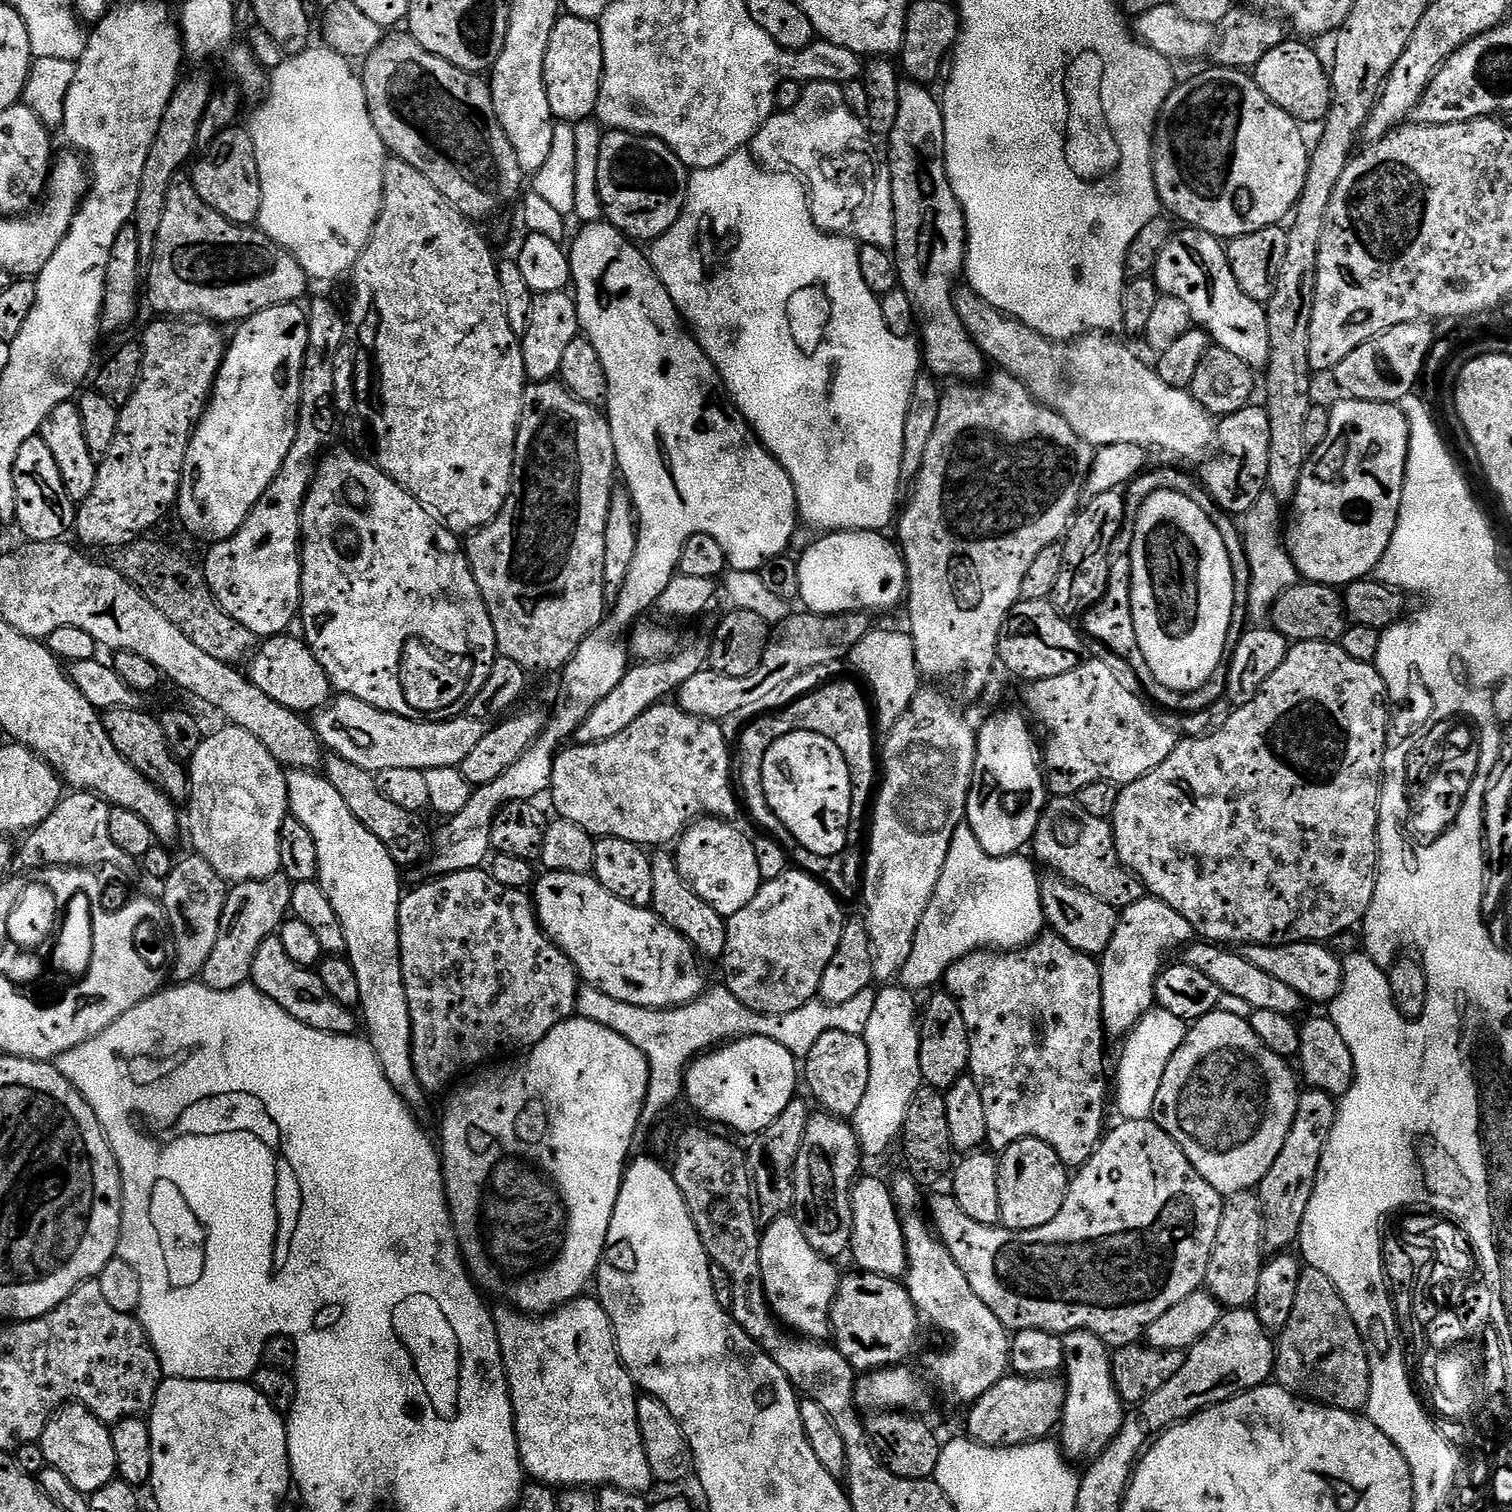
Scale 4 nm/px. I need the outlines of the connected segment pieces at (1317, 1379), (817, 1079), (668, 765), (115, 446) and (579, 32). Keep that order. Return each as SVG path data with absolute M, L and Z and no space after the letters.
M1305 1267L1300 1273L1290 1322L1278 1336L1274 1376L1280 1387L1326 1408L1363 1413L1370 1398L1370 1377L1354 1324L1334 1282L1322 1270Z
M845 1032L822 1034L803 1061L802 1076L808 1079L808 1088L825 1113L841 1118L855 1117L862 1094L866 1094L866 1082L870 1082L870 1054L864 1037Z
M661 702L655 708L646 710L646 714L642 714L637 720L630 722L630 726L626 726L626 730L622 730L622 734L614 734L614 738L606 738L597 744L577 743L576 748L572 748L573 746L565 747L557 755L552 771L550 797L552 796L552 804L556 807L555 815L559 819L569 820L578 826L582 826L582 830L586 830L594 838L613 836L614 838L622 838L626 842L649 846L648 844L670 843L669 845L671 845L683 833L684 829L697 818L703 816L708 818L732 818L736 808L738 812L738 796L734 791L734 760L730 755L730 740L728 744L723 730L720 729L723 727L715 720L705 720L698 716L691 716L688 712L681 711L678 706L670 708L667 704Z
M156 318L156 321L145 330L144 340L142 339L144 365L140 371L140 381L136 384L134 394L119 409L120 417L118 418L118 430L114 434L114 442L110 446L107 454L99 461L96 470L94 490L90 490L90 498L82 501L76 513L74 536L77 536L82 543L89 544L92 548L123 549L125 546L133 543L141 534L147 533L144 532L147 528L154 527L155 524L163 518L164 512L170 511L171 508L173 511L174 505L177 503L180 495L180 473L184 466L184 455L188 449L188 437L192 435L192 429L210 399L210 393L216 381L216 375L220 372L220 364L224 361L226 340L220 337L219 330L221 331L221 329L212 322L185 322L180 318Z
M561 15L550 34L544 63L544 85L553 117L560 122L577 122L591 117L596 110L603 77L604 55L599 23Z

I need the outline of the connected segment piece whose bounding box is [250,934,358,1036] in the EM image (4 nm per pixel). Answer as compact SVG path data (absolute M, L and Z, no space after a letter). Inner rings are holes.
M279 935L267 936L262 946L258 946L258 954L254 954L254 966L250 980L262 994L278 1002L278 1006L282 1006L286 1014L298 1018L298 1022L314 1030L322 1030L335 1036L347 1036L357 1031L357 1017L355 1020L352 1017L355 1015L349 1009L343 1008L328 993L326 986L322 986L319 971L303 968L301 964L295 964L292 961L290 954L286 954L286 946L282 946Z

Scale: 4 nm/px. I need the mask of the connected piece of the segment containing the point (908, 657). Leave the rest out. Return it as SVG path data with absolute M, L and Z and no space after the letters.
M869 630L862 638L862 642L858 642L858 646L852 649L851 660L853 666L862 675L868 676L868 684L873 692L871 695L874 697L874 720L879 731L884 734L891 732L922 687L922 673L916 665L916 651L911 635L907 631L876 632L876 630Z

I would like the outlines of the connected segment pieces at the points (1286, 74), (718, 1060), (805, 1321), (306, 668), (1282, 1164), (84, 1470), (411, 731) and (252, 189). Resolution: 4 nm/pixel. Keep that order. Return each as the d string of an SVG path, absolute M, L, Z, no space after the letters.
M1285 42L1270 50L1254 66L1256 85L1286 114L1290 114L1301 125L1319 125L1328 115L1334 103L1329 69L1320 61L1320 56L1304 44Z
M763 1034L755 1035L748 1036L745 1040L733 1039L693 1059L687 1069L682 1088L686 1093L686 1100L688 1096L689 1102L706 1119L713 1120L716 1124L725 1124L726 1127L733 1128L736 1132L764 1134L771 1128L774 1121L780 1119L793 1107L792 1099L796 1096L796 1076L798 1080L798 1060L790 1054L790 1050L786 1050L786 1046L766 1038Z
M785 1214L776 1217L763 1229L760 1238L760 1265L762 1266L762 1282L764 1292L768 1296L768 1306L772 1310L772 1315L785 1329L799 1334L804 1338L811 1338L820 1342L825 1339L824 1335L829 1335L830 1321L832 1319L832 1304L836 1300L836 1289L838 1287L838 1275L831 1259L823 1256L806 1238L801 1221L795 1220L795 1215Z
M292 634L273 636L261 643L250 665L250 679L258 690L262 690L262 694L301 714L319 713L334 696L331 679L318 658L314 658L303 639L295 640Z
M1304 1090L1300 1093L1298 1114L1292 1123L1292 1132L1282 1146L1282 1154L1274 1158L1274 1166L1266 1174L1266 1178L1258 1186L1261 1201L1266 1202L1264 1209L1264 1243L1272 1250L1288 1250L1297 1243L1302 1218L1306 1214L1306 1206L1310 1206L1310 1198L1316 1185L1316 1171L1320 1168L1324 1142L1328 1139L1334 1122L1338 1104L1325 1092Z
M65 1402L53 1412L40 1435L38 1448L44 1451L47 1467L62 1470L70 1478L70 1486L85 1494L97 1492L117 1479L116 1455L109 1425L99 1420L85 1404Z
M346 695L333 699L315 717L314 727L321 745L329 753L346 758L346 762L354 762L354 766L362 766L373 774L391 768L427 770L457 767L466 754L482 742L486 731L485 721L474 720L467 714L451 720L399 716L397 712L383 712L381 708Z
M240 127L228 128L214 138L213 144L199 157L201 160L191 165L190 179L206 206L230 222L252 226L260 219L262 186L258 178L258 158L254 154L251 131L247 127Z

